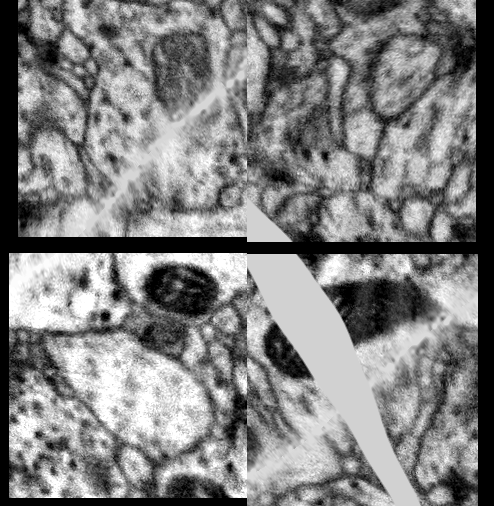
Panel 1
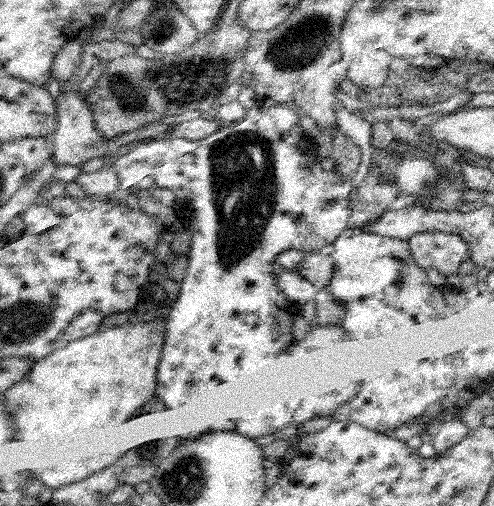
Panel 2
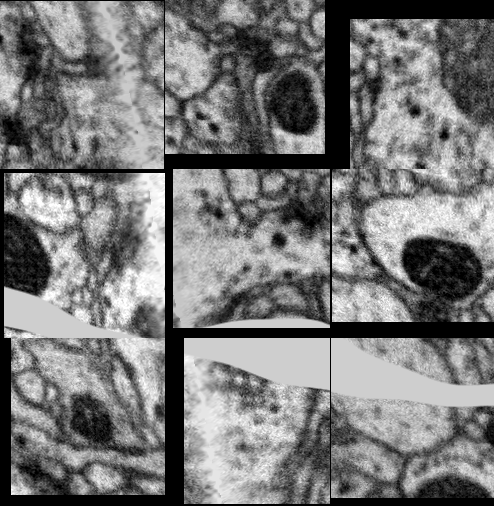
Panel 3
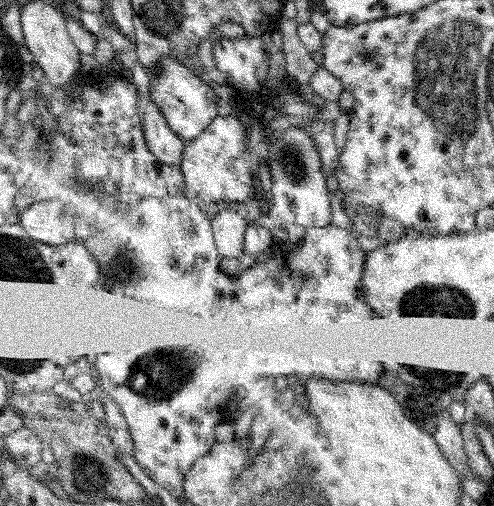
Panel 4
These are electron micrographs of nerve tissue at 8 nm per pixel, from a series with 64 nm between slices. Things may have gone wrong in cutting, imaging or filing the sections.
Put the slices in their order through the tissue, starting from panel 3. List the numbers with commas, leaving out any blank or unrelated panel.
3, 4, 1, 2

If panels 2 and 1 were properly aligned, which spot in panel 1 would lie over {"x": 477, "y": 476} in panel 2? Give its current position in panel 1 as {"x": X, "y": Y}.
{"x": 109, "y": 12}

